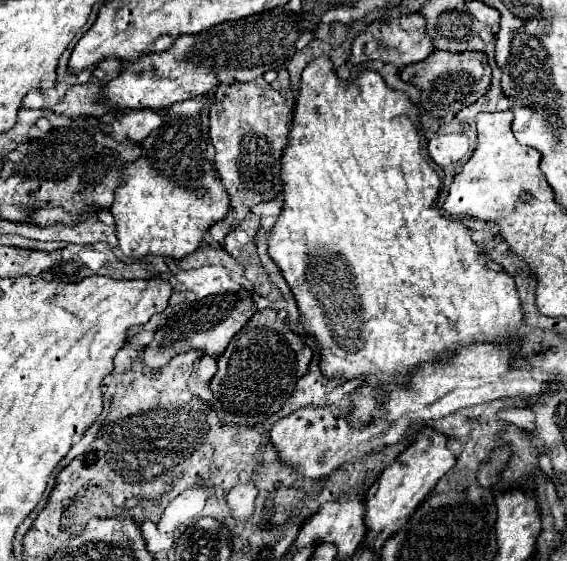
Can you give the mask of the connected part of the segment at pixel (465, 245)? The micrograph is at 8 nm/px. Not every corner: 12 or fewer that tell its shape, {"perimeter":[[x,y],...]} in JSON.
{"perimeter":[[300,78],[268,254],[328,376],[510,342],[418,108]]}

